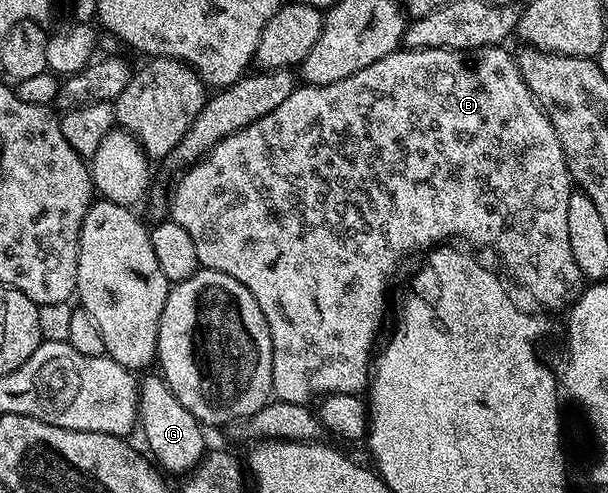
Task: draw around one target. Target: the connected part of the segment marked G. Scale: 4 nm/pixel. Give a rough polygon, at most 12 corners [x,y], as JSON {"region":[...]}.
{"region":[[162,376],[139,381],[139,424],[160,470],[186,475],[204,426]]}

